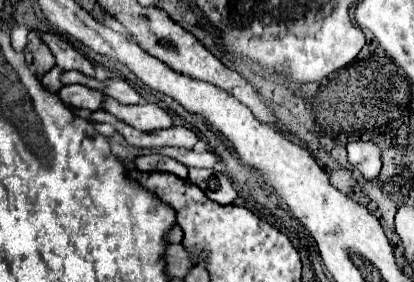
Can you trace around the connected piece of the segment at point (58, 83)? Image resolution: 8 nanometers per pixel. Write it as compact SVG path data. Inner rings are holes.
M54 66L50 72L46 72L44 76L42 76L42 84L50 90L50 92L58 92L64 84L62 84L62 80L60 80L60 76L62 76L62 70L58 68L58 66Z

